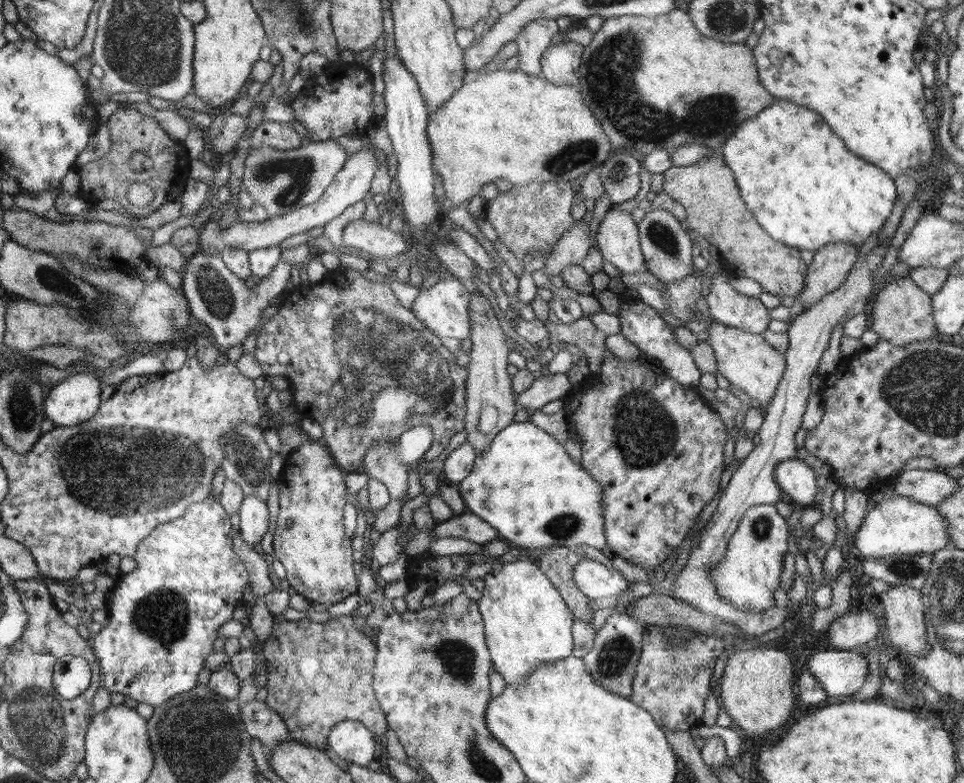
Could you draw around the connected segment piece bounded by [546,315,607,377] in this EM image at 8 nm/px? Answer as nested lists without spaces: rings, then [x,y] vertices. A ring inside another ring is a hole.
[[[586,315],[569,324],[555,325],[551,322],[547,325],[549,336],[547,344],[561,343],[565,341],[572,350],[579,352],[582,350],[588,359],[588,367],[590,368],[589,377],[599,372],[604,351],[607,335],[599,330]]]

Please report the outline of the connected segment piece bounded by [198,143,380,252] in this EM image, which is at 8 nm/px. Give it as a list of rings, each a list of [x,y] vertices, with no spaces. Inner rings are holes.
[[[366,143],[362,150],[352,154],[346,159],[342,170],[334,176],[334,180],[326,189],[326,192],[312,204],[307,207],[298,208],[296,210],[287,212],[283,215],[276,215],[268,217],[262,222],[246,223],[236,220],[230,228],[222,228],[218,226],[218,222],[212,217],[202,230],[199,230],[199,250],[202,252],[208,251],[208,247],[216,247],[218,251],[224,247],[238,247],[247,251],[260,250],[262,248],[270,248],[272,246],[279,246],[282,240],[294,236],[294,234],[302,234],[312,230],[314,227],[322,227],[328,224],[336,216],[340,216],[348,206],[364,200],[366,193],[371,189],[374,175],[378,172],[380,162],[377,158],[375,146]]]

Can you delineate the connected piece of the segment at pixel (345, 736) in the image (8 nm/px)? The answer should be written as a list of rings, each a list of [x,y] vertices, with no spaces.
[[[342,720],[342,722],[334,724],[334,728],[330,730],[326,740],[326,748],[334,750],[348,763],[367,767],[370,762],[375,760],[374,733],[356,720]]]

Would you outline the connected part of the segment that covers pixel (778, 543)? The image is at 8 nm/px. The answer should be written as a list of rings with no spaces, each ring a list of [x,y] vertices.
[[[757,504],[746,510],[720,563],[712,569],[713,584],[722,596],[742,612],[762,612],[776,607],[774,592],[780,588],[784,555],[788,552],[788,524],[773,504]]]

